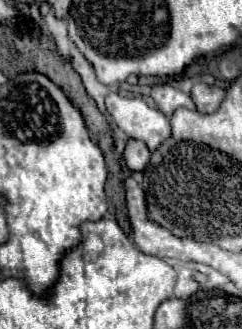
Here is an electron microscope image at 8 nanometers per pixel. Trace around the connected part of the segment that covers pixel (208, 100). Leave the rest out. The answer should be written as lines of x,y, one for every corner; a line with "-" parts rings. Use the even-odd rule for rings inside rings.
197,83
193,85
191,89
191,99
197,107
199,113
207,115
207,113
215,113
221,105
225,97
225,91
219,89
219,87
213,87
213,85
205,85
205,83

